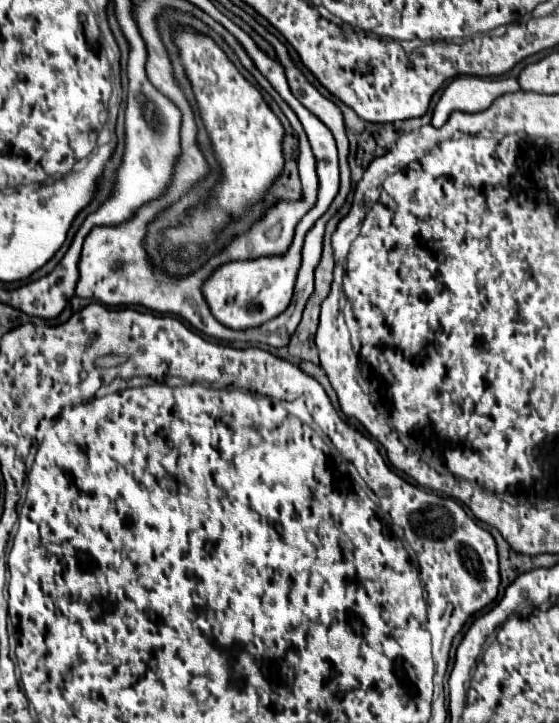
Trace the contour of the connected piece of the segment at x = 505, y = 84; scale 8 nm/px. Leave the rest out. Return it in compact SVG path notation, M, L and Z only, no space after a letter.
M457 77L451 81L447 91L441 95L435 113L433 127L441 127L453 111L477 113L487 109L497 97L515 93L519 89L517 79L483 79L483 77Z

